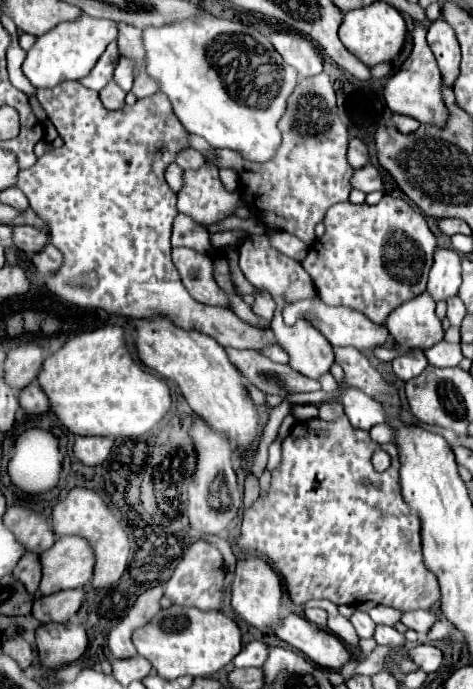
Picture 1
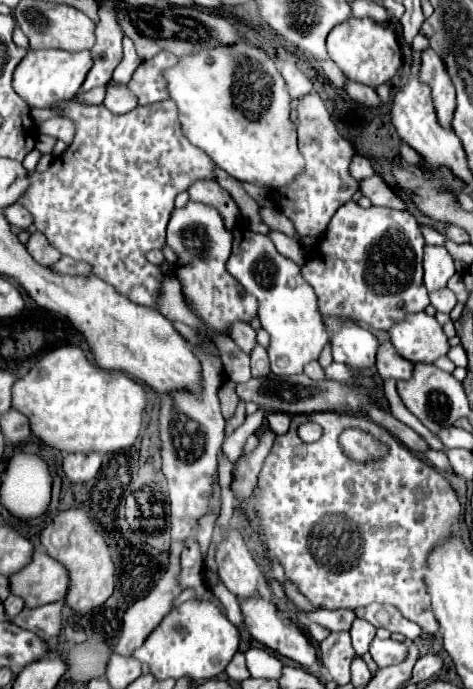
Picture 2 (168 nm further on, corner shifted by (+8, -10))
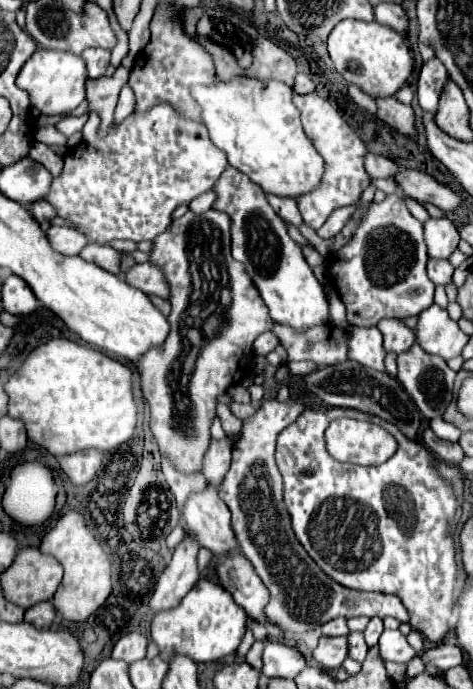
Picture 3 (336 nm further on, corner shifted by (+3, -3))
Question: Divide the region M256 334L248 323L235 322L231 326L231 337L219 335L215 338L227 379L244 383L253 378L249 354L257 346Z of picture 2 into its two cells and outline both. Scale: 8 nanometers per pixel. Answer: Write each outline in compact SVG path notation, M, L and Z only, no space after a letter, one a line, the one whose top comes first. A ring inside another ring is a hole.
M235 322L231 326L231 337L240 348L246 352L246 355L253 353L254 348L257 346L257 335L252 326L245 322Z
M219 335L215 341L219 345L220 357L227 379L233 380L235 383L251 380L253 377L251 376L250 355L246 355L246 352L240 350L233 342L232 337Z

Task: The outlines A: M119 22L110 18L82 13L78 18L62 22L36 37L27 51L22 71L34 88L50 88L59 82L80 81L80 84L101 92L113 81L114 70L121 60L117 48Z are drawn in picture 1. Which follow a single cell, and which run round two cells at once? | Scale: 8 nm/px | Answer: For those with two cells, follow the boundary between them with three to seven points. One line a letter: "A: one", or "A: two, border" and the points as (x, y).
A: two, border (116, 41), (113, 40), (103, 50), (95, 64), (80, 80)

